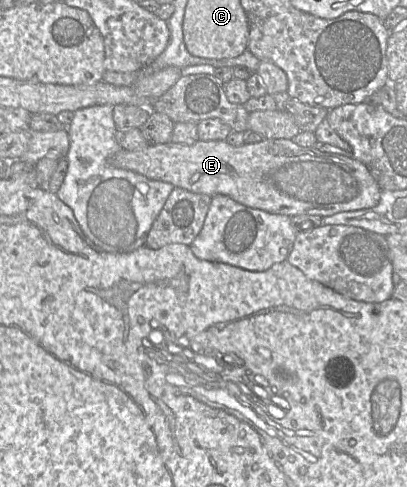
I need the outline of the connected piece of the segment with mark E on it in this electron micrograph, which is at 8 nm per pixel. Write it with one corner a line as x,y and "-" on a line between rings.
285,110
250,113
247,131
262,135
264,140
252,144
244,143
241,146
232,146
226,140
198,140
192,145
169,142
149,145
137,151
122,149
110,158
110,164
193,193
206,194
210,197
218,194
226,195
248,207
289,217
303,214
326,217
340,212
371,208
379,202
382,189
365,164
353,156
323,152
315,147
302,147
296,144
292,139
300,129
293,117

